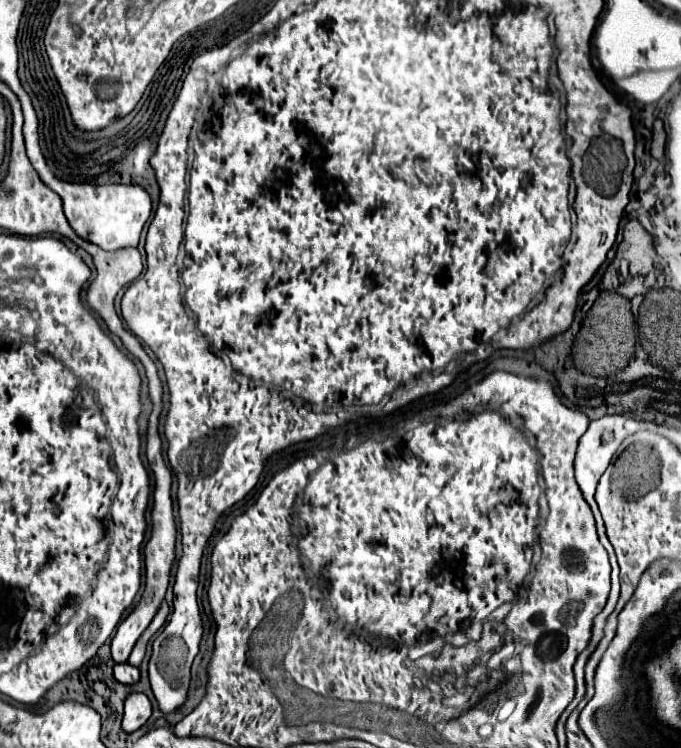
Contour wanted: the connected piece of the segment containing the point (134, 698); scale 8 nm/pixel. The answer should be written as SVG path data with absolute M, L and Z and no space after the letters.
M133 692L125 698L125 710L123 710L123 722L121 728L125 732L135 732L137 728L141 728L147 718L151 716L151 702L145 694L141 692Z

